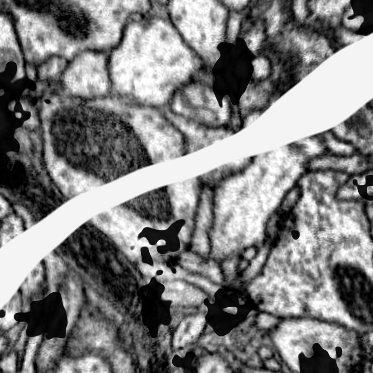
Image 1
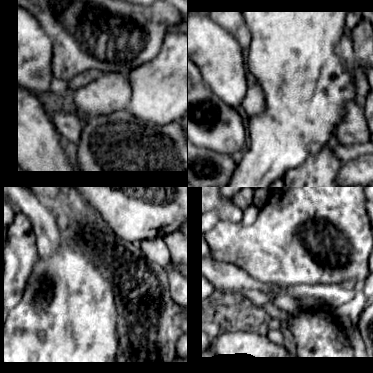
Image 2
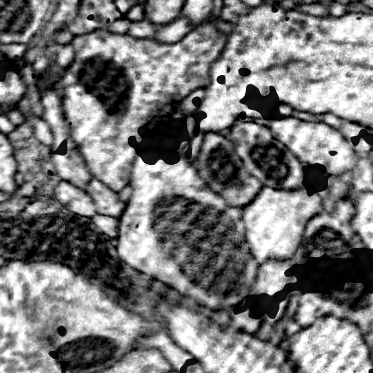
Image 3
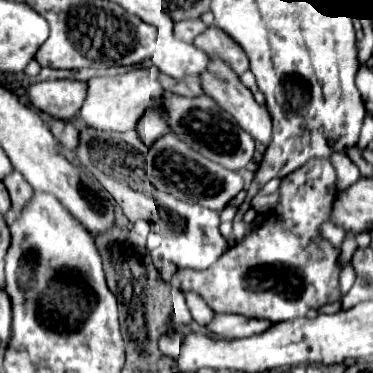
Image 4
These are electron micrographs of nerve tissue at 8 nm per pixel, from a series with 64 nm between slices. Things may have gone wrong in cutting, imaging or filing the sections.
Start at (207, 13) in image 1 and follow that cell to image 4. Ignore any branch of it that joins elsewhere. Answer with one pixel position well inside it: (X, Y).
(220, 84)

